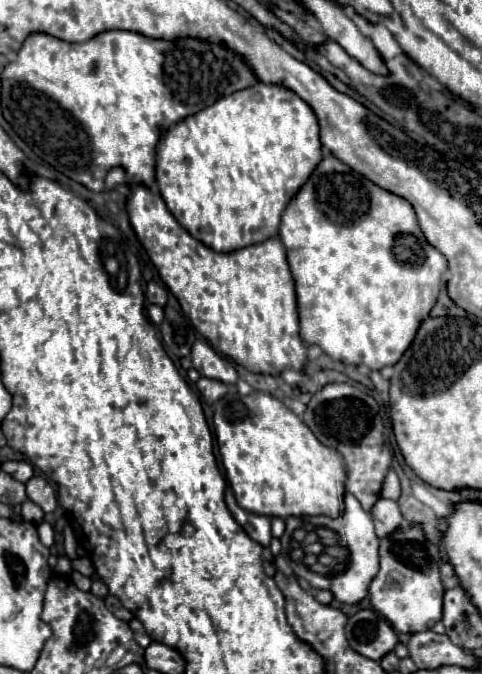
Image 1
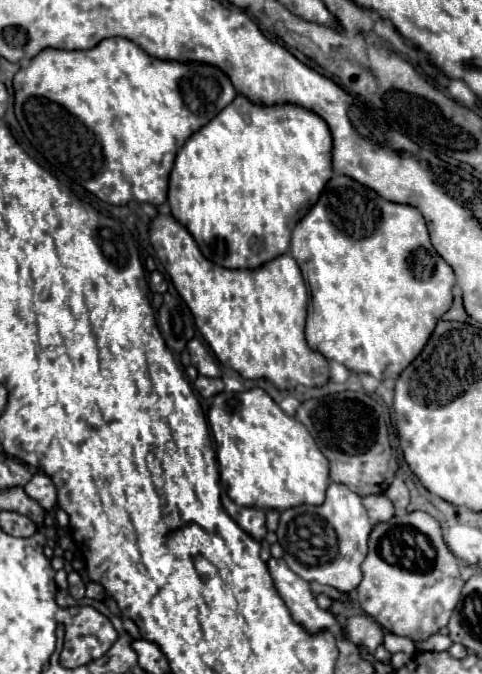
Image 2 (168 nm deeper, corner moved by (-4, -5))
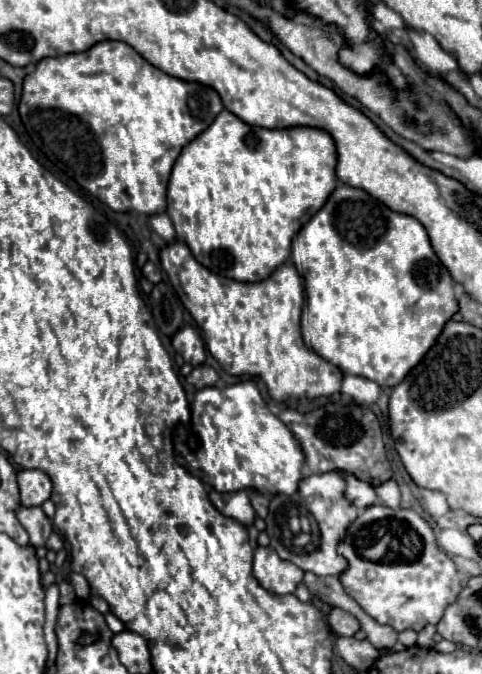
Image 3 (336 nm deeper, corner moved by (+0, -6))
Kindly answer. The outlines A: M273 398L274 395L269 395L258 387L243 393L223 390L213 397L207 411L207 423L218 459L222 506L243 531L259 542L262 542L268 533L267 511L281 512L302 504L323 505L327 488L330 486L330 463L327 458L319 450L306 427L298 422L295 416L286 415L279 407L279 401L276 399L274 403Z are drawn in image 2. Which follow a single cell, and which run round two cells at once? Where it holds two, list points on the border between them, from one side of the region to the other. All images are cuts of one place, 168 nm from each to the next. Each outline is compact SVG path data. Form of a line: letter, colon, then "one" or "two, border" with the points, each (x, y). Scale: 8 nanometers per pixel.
A: two, border (222, 491), (239, 506), (260, 507), (265, 512)

